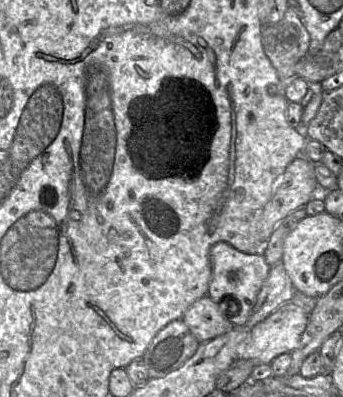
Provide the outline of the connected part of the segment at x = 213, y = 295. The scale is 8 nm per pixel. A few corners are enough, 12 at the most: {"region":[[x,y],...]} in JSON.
{"region":[[212,245],[207,295],[244,325],[271,266],[261,252]]}

